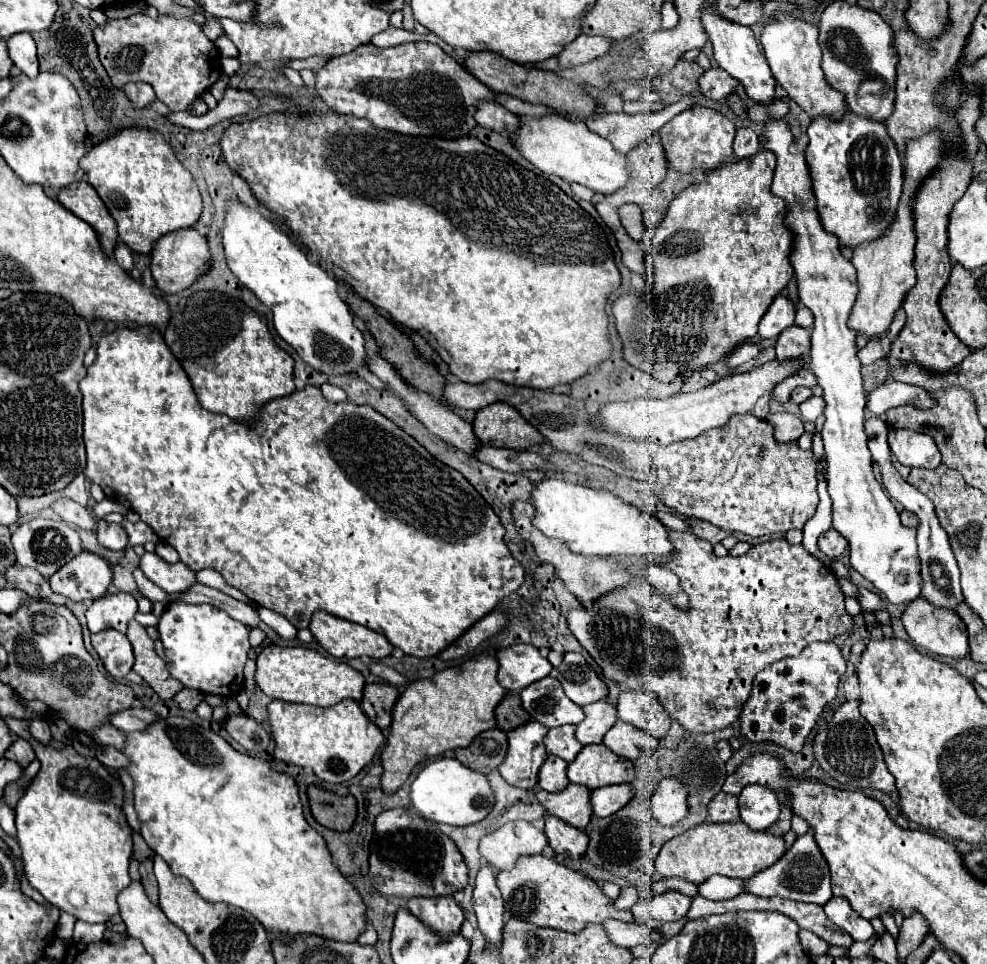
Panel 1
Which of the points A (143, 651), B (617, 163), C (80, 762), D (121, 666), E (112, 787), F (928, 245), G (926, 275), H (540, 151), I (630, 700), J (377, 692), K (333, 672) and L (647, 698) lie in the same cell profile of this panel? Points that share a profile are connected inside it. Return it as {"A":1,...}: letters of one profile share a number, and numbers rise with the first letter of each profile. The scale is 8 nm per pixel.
{"A":1,"B":2,"C":3,"D":4,"E":3,"F":5,"G":5,"H":2,"I":6,"J":7,"K":8,"L":6}

